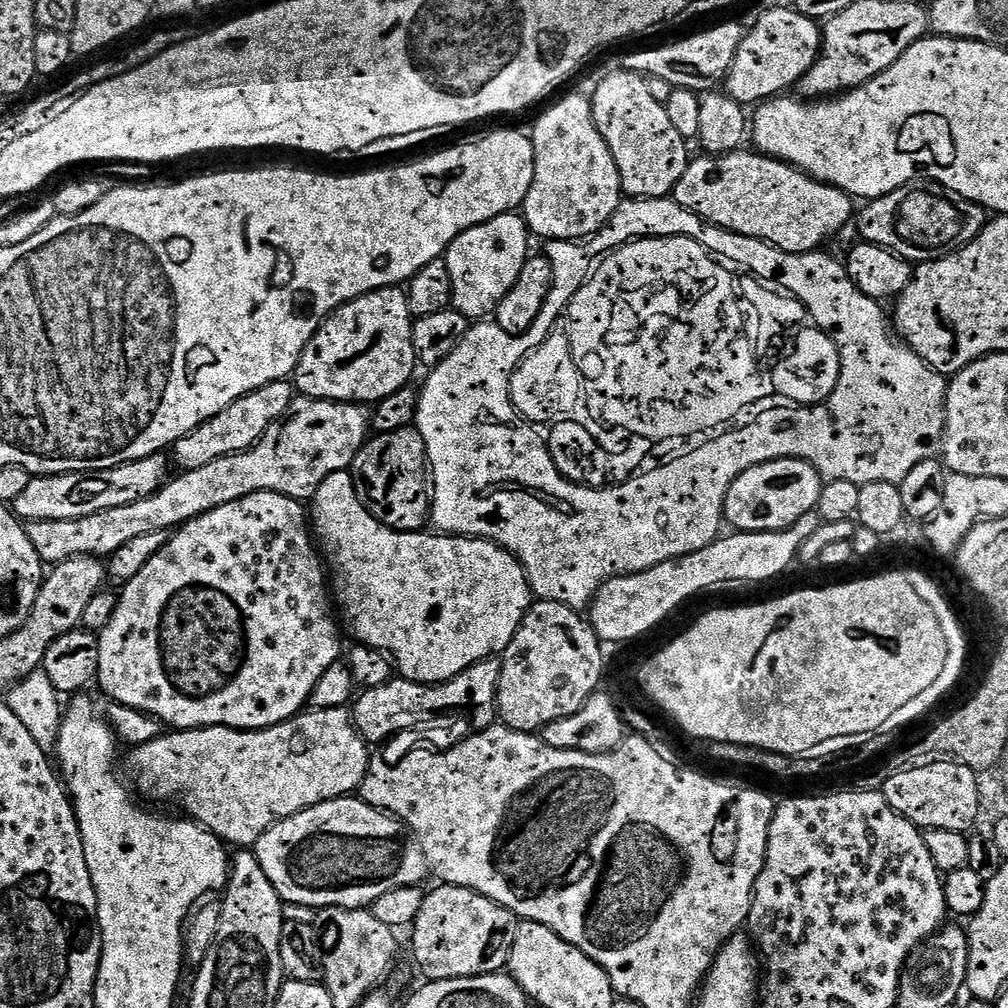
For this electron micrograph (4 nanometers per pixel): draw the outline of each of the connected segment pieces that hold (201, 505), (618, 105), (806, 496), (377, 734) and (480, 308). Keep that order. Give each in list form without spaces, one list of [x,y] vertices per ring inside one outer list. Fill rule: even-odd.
[[[296,398],[285,416],[274,422],[274,426],[266,430],[266,434],[253,448],[236,452],[226,458],[218,458],[206,466],[198,466],[198,470],[181,471],[181,476],[173,475],[152,496],[130,502],[126,506],[114,506],[114,510],[98,510],[98,514],[73,520],[33,520],[26,528],[28,541],[45,565],[55,566],[63,560],[73,560],[76,556],[110,557],[114,550],[118,550],[118,546],[126,546],[126,542],[139,538],[142,534],[175,530],[218,506],[226,506],[226,502],[246,498],[255,492],[277,492],[301,502],[308,502],[315,496],[318,486],[322,486],[322,482],[330,478],[330,474],[351,469],[353,458],[369,436],[370,412],[365,405],[342,404],[338,400]]]
[[[631,70],[612,72],[597,86],[596,93],[591,93],[590,99],[594,122],[602,138],[606,138],[606,146],[610,146],[610,154],[614,154],[623,195],[638,200],[662,200],[671,197],[672,191],[678,186],[678,180],[688,169],[690,144],[682,138],[682,134],[678,134],[678,130],[674,130],[670,122],[670,114],[666,114],[664,106],[650,95],[647,79],[641,73]]]
[[[781,458],[759,464],[742,474],[738,474],[738,478],[734,478],[734,482],[730,486],[730,494],[726,496],[724,503],[725,521],[729,525],[732,523],[736,532],[783,532],[784,529],[791,528],[792,525],[796,524],[798,518],[802,518],[802,514],[815,509],[821,487],[821,476],[814,470],[814,466],[806,460]]]
[[[496,658],[480,660],[474,666],[462,670],[460,676],[441,684],[419,684],[413,680],[394,678],[389,684],[383,684],[377,688],[365,688],[355,697],[354,703],[351,705],[352,722],[360,731],[362,739],[367,740],[369,745],[376,746],[383,740],[388,740],[391,736],[406,731],[407,728],[416,728],[419,724],[428,724],[431,720],[438,719],[439,716],[452,716],[455,712],[480,712],[483,708],[491,709],[498,698],[500,666],[501,661]]]
[[[504,212],[501,216],[495,216],[490,222],[482,222],[462,233],[449,246],[446,253],[450,282],[454,282],[452,307],[472,322],[480,322],[491,317],[495,313],[496,307],[502,302],[502,298],[506,298],[510,286],[514,286],[514,282],[518,282],[518,274],[522,274],[522,266],[530,255],[528,240],[530,241],[528,225],[525,224],[523,215],[516,212]]]

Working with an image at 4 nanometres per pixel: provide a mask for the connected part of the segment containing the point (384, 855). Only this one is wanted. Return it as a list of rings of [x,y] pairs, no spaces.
[[[352,794],[339,796],[337,800],[323,800],[313,808],[278,821],[270,826],[270,830],[266,830],[266,834],[262,834],[262,838],[258,838],[254,851],[266,878],[270,878],[270,886],[274,886],[281,901],[288,906],[301,904],[304,908],[312,908],[311,910],[364,910],[375,900],[382,898],[382,894],[387,894],[398,886],[423,885],[423,880],[430,876],[426,854],[407,826],[395,816],[389,816],[387,812],[370,806],[365,800]]]

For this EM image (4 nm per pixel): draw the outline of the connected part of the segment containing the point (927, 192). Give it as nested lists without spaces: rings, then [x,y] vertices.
[[[920,183],[903,184],[901,188],[890,194],[879,196],[877,200],[867,201],[861,212],[859,209],[854,220],[855,227],[860,227],[859,239],[863,243],[882,246],[916,266],[959,252],[962,246],[966,246],[974,238],[978,238],[978,234],[990,219],[989,213],[983,206],[962,198],[962,194],[950,192],[940,184]]]

